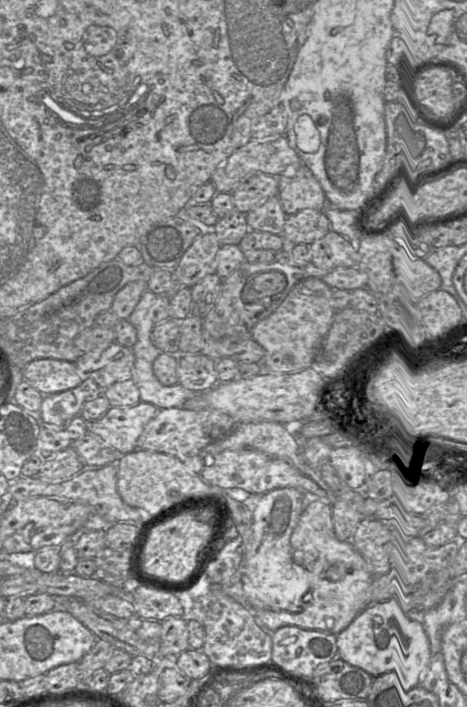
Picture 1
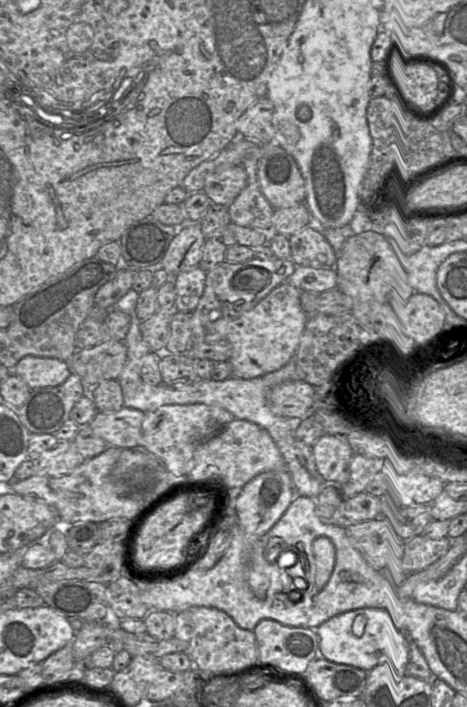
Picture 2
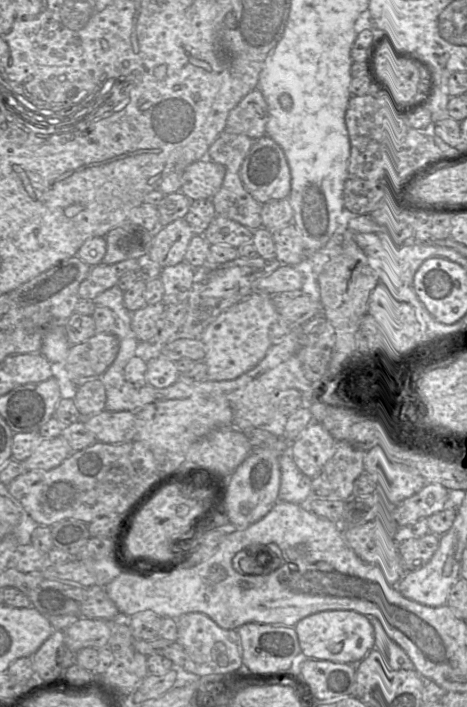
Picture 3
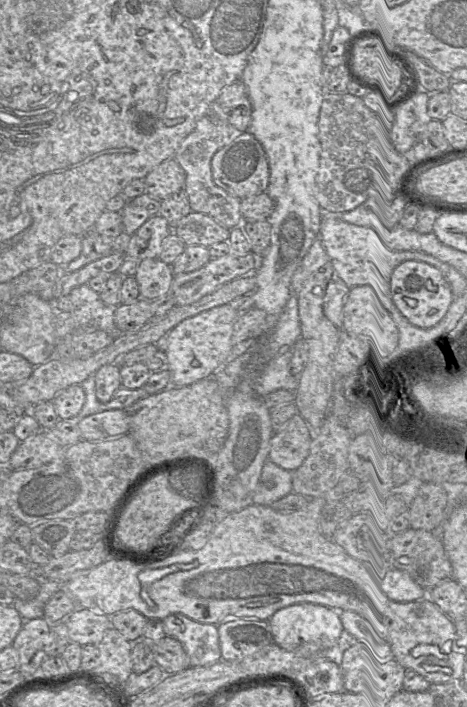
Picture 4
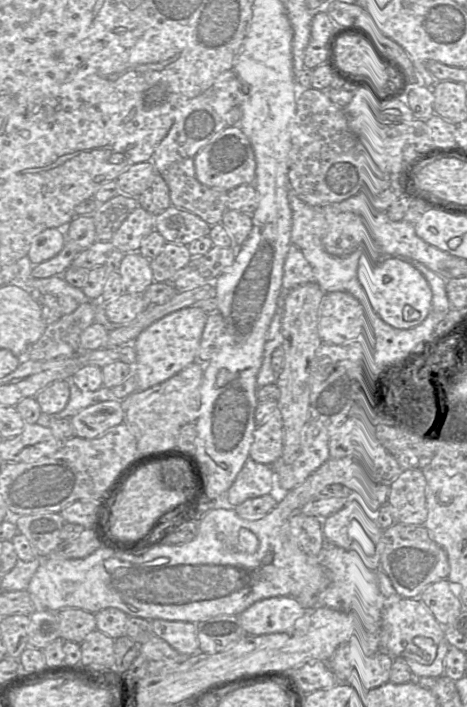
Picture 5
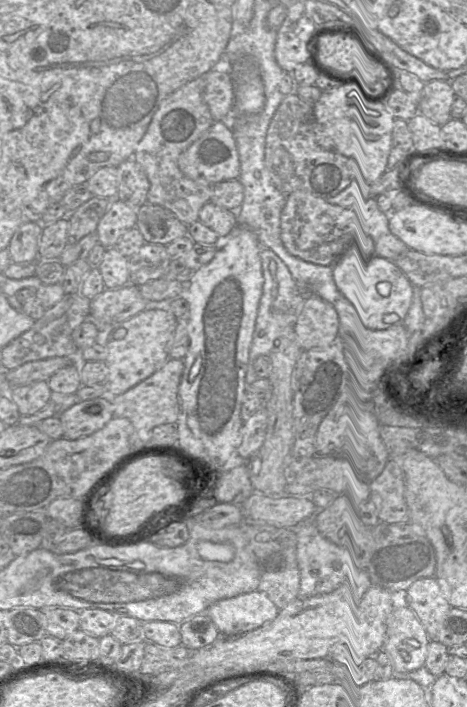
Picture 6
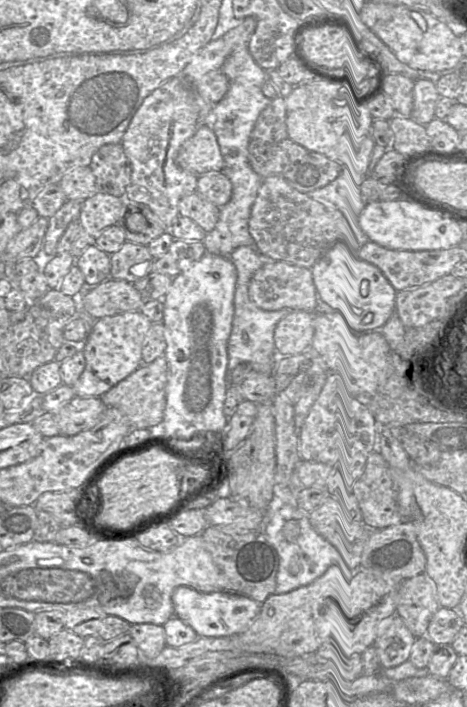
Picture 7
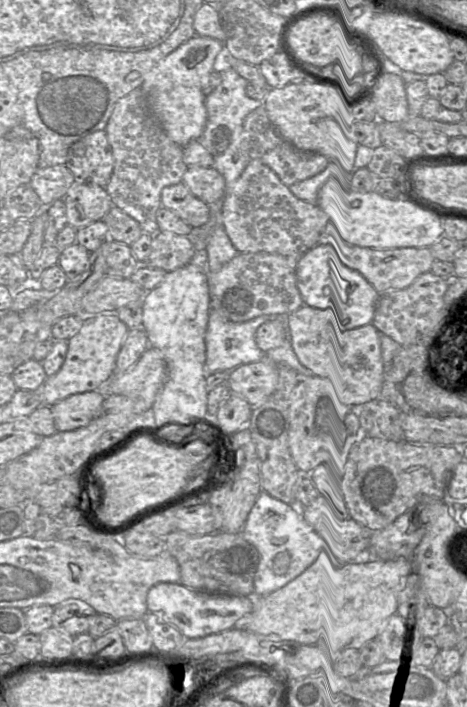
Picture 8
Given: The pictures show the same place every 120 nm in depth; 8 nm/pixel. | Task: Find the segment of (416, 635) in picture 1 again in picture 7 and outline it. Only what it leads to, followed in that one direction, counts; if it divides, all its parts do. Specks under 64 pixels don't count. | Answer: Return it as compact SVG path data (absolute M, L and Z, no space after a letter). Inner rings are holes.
M186 586L177 587L172 594L174 616L188 624L199 637L232 637L245 631L259 614L261 604L244 595L233 592L219 591L203 593Z

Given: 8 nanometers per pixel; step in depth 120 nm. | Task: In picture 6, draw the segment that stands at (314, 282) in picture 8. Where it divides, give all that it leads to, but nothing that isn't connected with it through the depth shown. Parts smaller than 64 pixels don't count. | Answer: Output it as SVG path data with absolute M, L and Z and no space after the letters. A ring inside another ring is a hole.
M348 246L333 265L333 279L366 328L385 330L403 325L415 287L393 261L377 255L364 257L356 246Z

